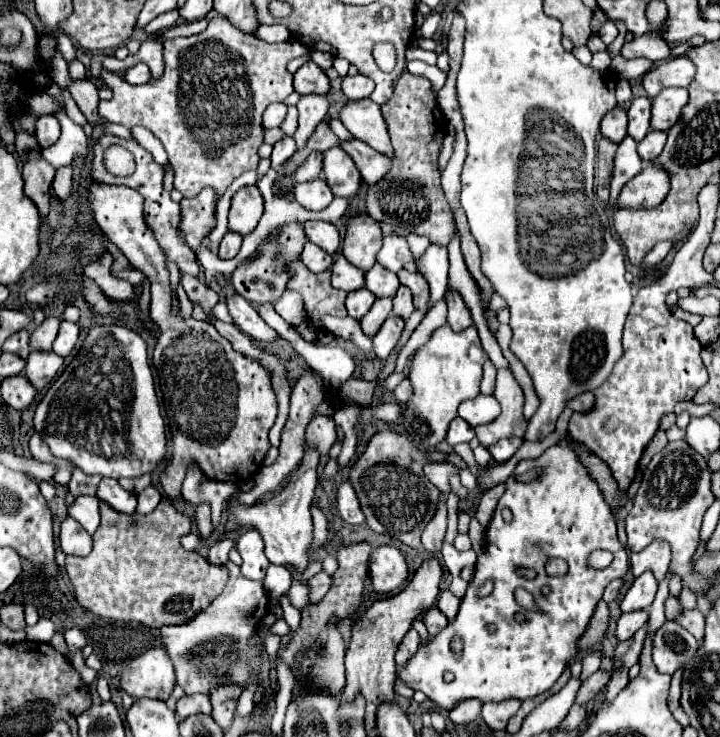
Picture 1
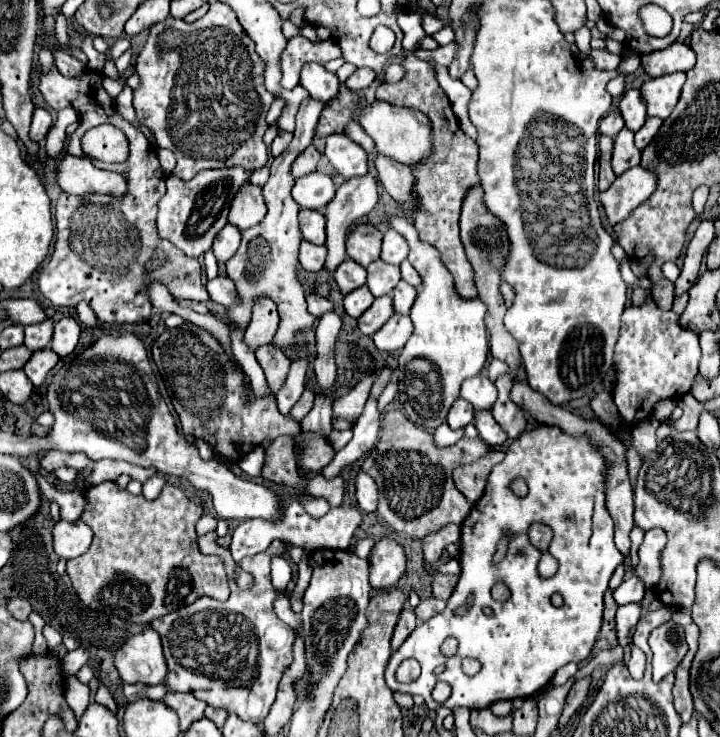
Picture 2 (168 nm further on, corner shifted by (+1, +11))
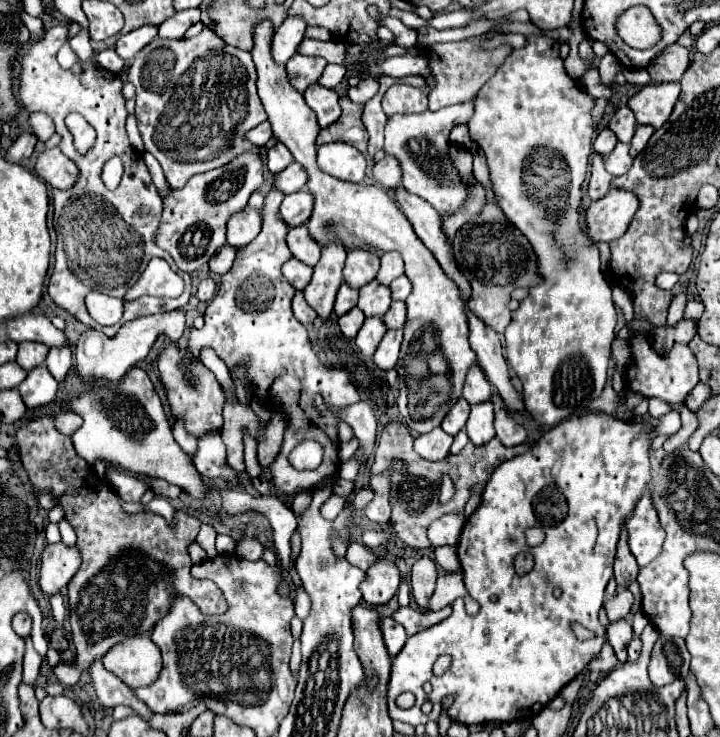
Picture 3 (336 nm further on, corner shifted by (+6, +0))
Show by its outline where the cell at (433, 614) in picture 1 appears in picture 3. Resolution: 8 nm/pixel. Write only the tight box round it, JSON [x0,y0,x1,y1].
[393,607,451,635]

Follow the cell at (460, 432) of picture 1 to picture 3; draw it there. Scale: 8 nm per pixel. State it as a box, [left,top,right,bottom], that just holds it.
[441,397,469,435]

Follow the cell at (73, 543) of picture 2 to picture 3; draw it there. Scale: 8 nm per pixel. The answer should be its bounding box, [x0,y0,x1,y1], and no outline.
[39,543,81,595]

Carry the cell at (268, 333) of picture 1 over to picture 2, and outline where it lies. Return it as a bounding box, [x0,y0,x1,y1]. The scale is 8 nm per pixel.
[206,276,238,306]

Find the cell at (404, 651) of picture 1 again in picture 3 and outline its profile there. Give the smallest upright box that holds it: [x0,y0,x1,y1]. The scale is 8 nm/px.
[381,617,407,657]

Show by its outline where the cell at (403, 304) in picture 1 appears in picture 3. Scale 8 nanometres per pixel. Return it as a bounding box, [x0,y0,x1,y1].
[383,301,405,329]

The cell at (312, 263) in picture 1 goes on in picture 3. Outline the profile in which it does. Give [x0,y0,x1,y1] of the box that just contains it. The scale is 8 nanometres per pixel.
[283,259,313,289]

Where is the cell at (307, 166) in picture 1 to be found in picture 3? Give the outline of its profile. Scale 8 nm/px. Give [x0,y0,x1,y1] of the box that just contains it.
[275,163,307,195]

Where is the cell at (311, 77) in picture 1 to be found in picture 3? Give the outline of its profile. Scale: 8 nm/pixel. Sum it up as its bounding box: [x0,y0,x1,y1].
[303,83,341,127]

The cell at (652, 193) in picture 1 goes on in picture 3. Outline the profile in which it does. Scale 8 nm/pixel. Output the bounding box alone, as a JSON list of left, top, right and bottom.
[587,187,639,241]

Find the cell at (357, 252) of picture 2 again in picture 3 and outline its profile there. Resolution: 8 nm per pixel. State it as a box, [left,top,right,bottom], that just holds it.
[343,249,379,289]

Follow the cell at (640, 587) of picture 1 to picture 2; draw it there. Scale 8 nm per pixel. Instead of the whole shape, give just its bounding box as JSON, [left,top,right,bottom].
[612,574,644,606]

